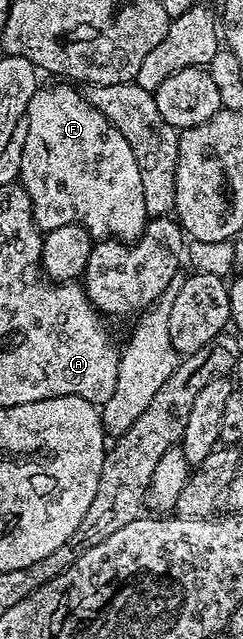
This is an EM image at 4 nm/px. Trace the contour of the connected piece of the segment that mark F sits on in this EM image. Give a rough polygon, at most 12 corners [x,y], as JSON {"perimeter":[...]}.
{"perimeter":[[75,85],[37,88],[18,181],[36,227],[135,242],[126,136]]}

